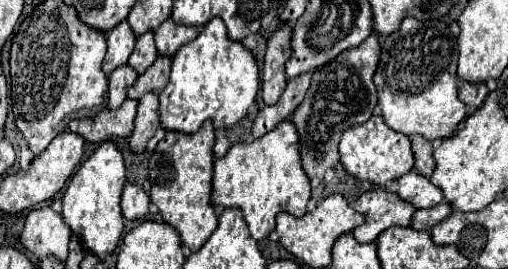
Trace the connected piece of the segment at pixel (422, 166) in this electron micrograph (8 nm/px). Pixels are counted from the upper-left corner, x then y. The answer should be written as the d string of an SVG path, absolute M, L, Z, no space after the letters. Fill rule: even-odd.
M413 135L411 141L413 141L413 153L415 153L415 171L425 173L429 177L433 173L433 169L435 169L431 141L427 141L421 135Z

